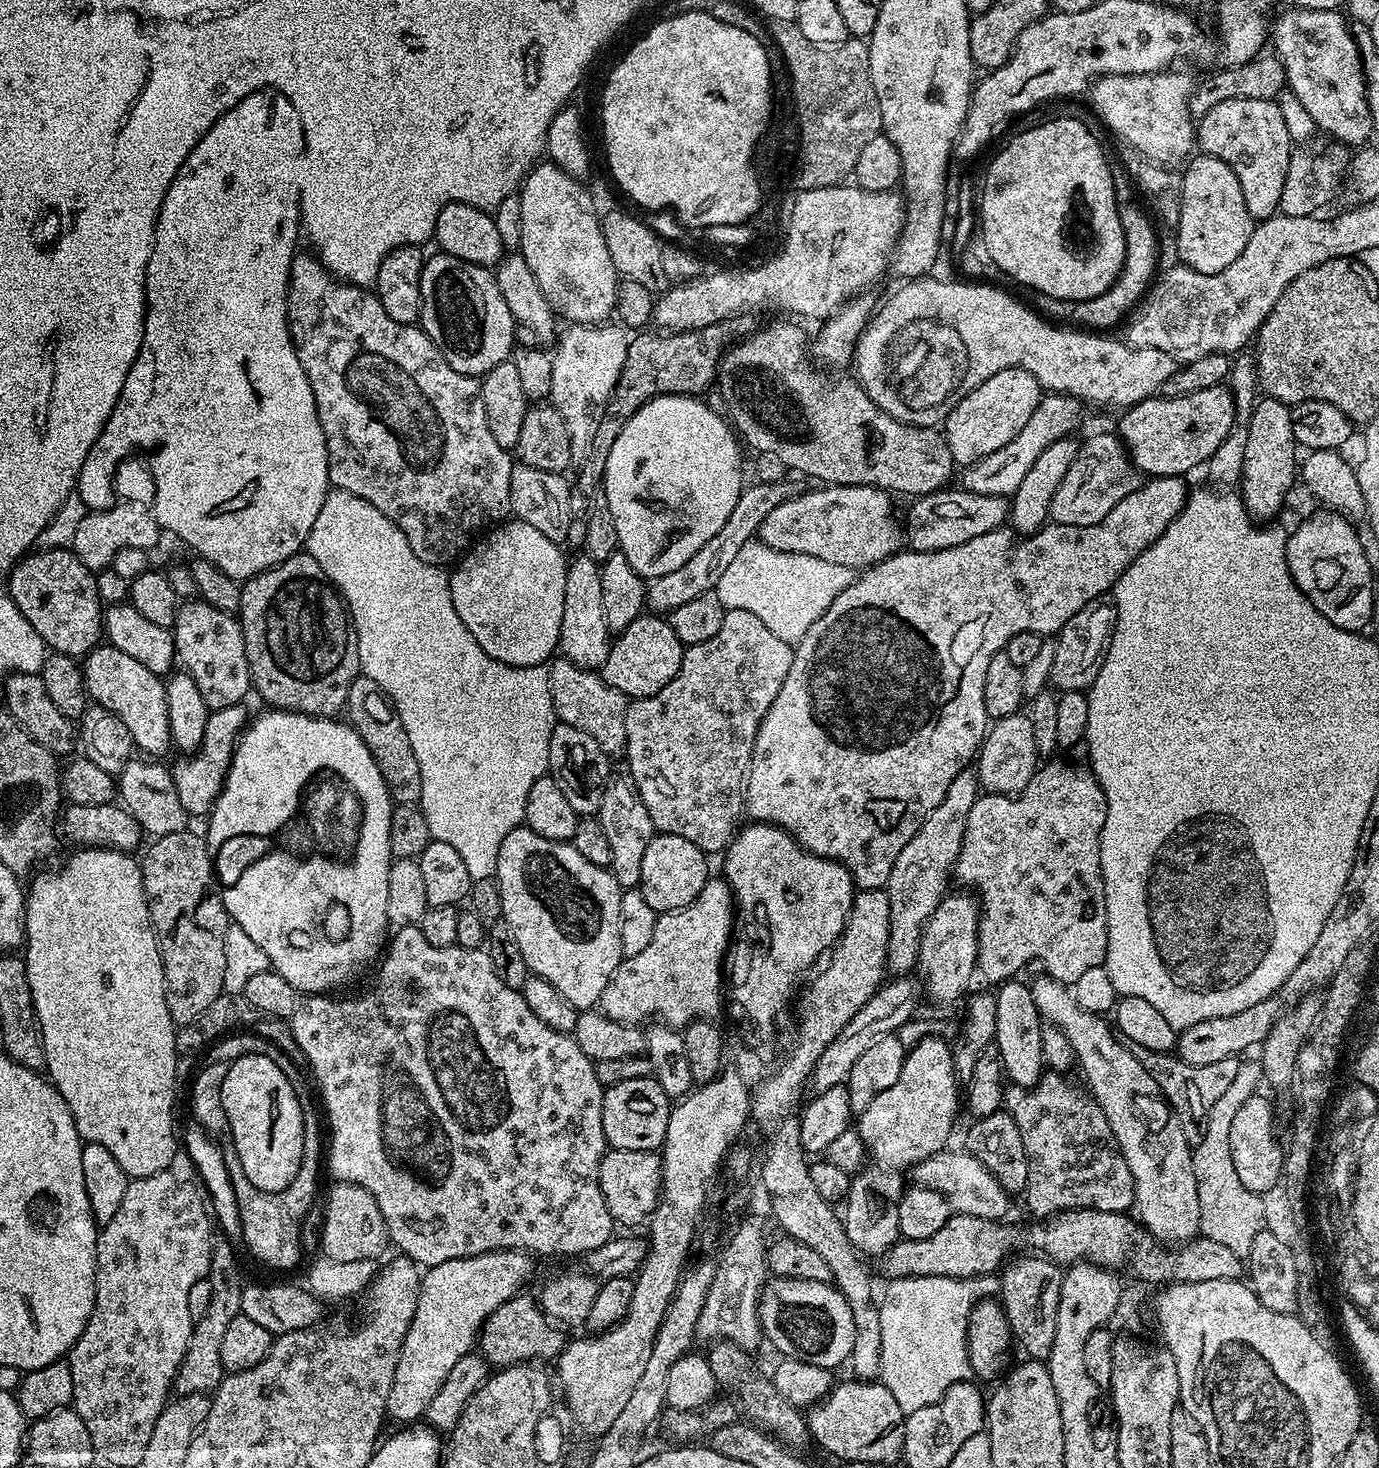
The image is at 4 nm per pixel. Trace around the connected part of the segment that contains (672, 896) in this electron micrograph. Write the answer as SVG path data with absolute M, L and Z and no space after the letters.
M661 832L652 837L650 846L646 846L638 891L658 914L682 910L690 906L690 902L694 902L698 894L702 894L702 886L706 886L706 882L710 879L708 860L709 857L698 846L694 846L694 842L678 838L678 834Z

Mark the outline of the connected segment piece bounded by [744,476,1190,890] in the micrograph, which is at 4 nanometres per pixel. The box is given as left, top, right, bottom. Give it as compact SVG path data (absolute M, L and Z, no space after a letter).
M1153 476L1145 479L1140 488L1134 490L1134 494L1126 494L1126 498L1122 498L1122 502L1118 502L1118 506L1114 506L1114 510L1110 510L1102 522L1094 522L1094 526L1066 526L1049 522L1033 536L1023 538L1018 538L1017 533L1007 527L996 528L990 534L981 534L978 538L970 538L970 542L962 542L962 546L950 546L950 550L901 550L880 564L863 569L852 584L846 586L846 590L842 590L834 602L830 602L826 614L822 614L818 622L806 630L799 644L795 645L790 674L786 674L786 682L782 682L778 698L774 698L770 710L766 710L754 742L752 763L748 765L744 789L747 815L752 815L753 821L774 824L789 832L807 852L838 861L851 874L852 883L857 889L884 888L890 878L890 870L894 870L894 862L898 862L898 854L902 854L906 842L918 834L930 810L934 810L934 806L946 798L950 782L954 782L954 778L958 778L958 774L975 761L988 735L990 721L984 705L984 687L990 658L1002 652L1014 634L1036 632L1045 638L1059 634L1062 626L1066 626L1066 622L1070 622L1070 618L1074 618L1082 606L1111 593L1130 562L1134 562L1142 550L1149 548L1164 533L1166 526L1174 522L1176 515L1187 504L1190 488L1184 482L1184 476Z

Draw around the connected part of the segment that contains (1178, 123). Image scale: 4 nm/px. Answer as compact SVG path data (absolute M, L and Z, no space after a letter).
M1169 70L1166 72L1151 72L1150 74L1134 74L1133 76L1102 76L1099 77L1091 85L1090 92L1092 91L1092 108L1094 111L1100 115L1100 120L1113 132L1116 136L1121 136L1124 139L1124 142L1132 147L1142 155L1150 158L1155 161L1156 164L1163 164L1165 166L1176 166L1176 163L1181 160L1181 162L1187 161L1189 159L1190 153L1193 151L1191 148L1194 148L1194 141L1196 138L1196 129L1194 127L1194 117L1190 114L1190 98L1192 97L1192 89L1194 87L1194 79L1188 72L1180 72L1184 70Z

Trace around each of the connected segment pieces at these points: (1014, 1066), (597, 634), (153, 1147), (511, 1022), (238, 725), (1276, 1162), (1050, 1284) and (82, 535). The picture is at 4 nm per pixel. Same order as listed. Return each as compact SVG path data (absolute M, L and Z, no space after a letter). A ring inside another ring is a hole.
M1020 978L1005 980L995 989L997 1006L997 1026L994 1046L1000 1055L1004 1067L1004 1075L1013 1085L1032 1088L1039 1083L1046 1072L1044 1055L1042 1054L1042 1030L1044 1024L1038 1014L1038 1006L1034 1006L1031 987L1023 984Z
M576 554L567 561L565 601L562 609L561 634L558 652L574 666L598 670L612 649L613 633L608 631L602 614L602 578L600 564L587 554Z
M81 847L65 862L64 868L36 880L32 884L32 892L27 893L24 905L24 939L22 959L26 966L26 978L30 982L30 994L34 998L34 1010L42 1030L42 1042L46 1050L47 1079L62 1094L66 1106L70 1106L70 1114L76 1123L81 1141L89 1144L101 1144L114 1154L118 1166L130 1178L149 1176L159 1172L167 1172L173 1167L172 1159L178 1148L176 1124L172 1121L172 1107L176 1104L176 1038L177 1025L170 1018L170 1010L166 1006L166 990L164 985L164 963L160 953L160 944L156 940L156 931L150 918L146 890L142 882L140 860L135 855L119 852L113 848Z
M419 927L397 928L391 933L379 964L380 973L372 989L362 993L357 1000L331 1000L333 997L328 994L308 994L297 1003L290 1017L294 1042L298 1042L302 1054L308 1059L314 1080L316 1075L320 1083L319 1095L326 1113L326 1124L332 1127L332 1149L326 1152L327 1171L329 1168L339 1183L357 1184L369 1192L374 1202L378 1202L378 1210L382 1210L389 1241L397 1244L400 1247L397 1249L409 1260L425 1269L454 1258L470 1258L511 1248L537 1257L580 1258L613 1238L614 1222L610 1210L606 1210L606 1198L600 1185L600 1159L606 1151L602 1130L605 1087L598 1082L595 1063L582 1054L576 1039L569 1033L550 1030L550 1026L539 1021L530 1006L526 1006L523 991L506 986L506 982L498 978L494 962L483 947L439 948L426 942ZM424 1104L432 1108L432 1116L420 1116Z
M238 703L211 709L206 722L206 734L202 734L199 748L191 754L181 755L181 760L176 765L171 765L170 771L178 790L178 798L182 798L182 806L188 811L189 817L207 817L220 797L228 777L228 769L232 766L236 745L250 720L244 707L243 703Z
M1263 1094L1246 1098L1246 1102L1238 1106L1238 1114L1234 1114L1230 1126L1230 1158L1246 1190L1263 1194L1280 1183L1284 1166L1282 1140L1276 1137L1276 1118L1272 1114L1272 1104Z
M1035 1254L1013 1259L999 1273L998 1300L1004 1309L1011 1335L1016 1344L1020 1343L1025 1357L1041 1362L1048 1359L1050 1346L1054 1346L1054 1322L1058 1322L1058 1298L1062 1294L1063 1277L1061 1265Z
M119 501L112 509L90 512L74 528L70 547L79 561L93 572L103 571L111 565L118 552L127 546L153 549L162 529L152 513L151 506L132 501Z

